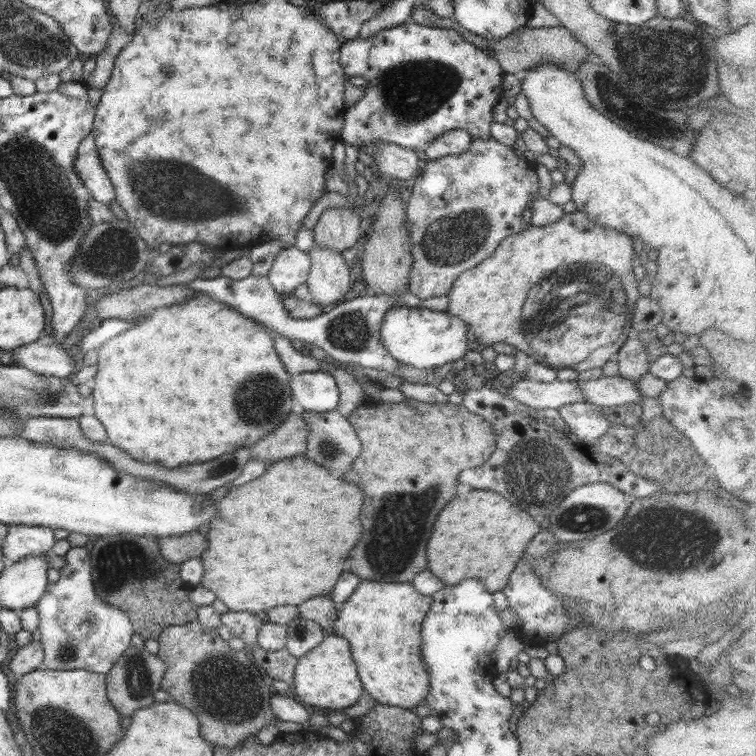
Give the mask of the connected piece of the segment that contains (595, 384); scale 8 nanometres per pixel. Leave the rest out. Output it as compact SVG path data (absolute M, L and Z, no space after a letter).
M619 375L599 376L591 380L576 380L585 401L597 407L614 407L639 402L639 391L634 381Z

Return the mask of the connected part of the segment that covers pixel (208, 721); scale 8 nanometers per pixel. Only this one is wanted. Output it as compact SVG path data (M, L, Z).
M197 621L181 626L165 627L158 637L158 643L159 651L156 656L166 669L161 678L160 690L169 695L169 701L184 706L197 716L201 726L199 734L211 746L235 748L247 736L256 736L258 730L267 724L275 724L280 735L303 729L295 722L283 722L273 715L269 706L273 695L263 683L258 670L259 663L252 661L246 650L237 651L229 648L228 642L221 640L215 629L203 629Z

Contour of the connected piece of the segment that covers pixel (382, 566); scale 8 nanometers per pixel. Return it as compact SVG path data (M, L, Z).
M407 397L399 403L380 402L377 406L367 407L360 404L346 419L359 439L361 452L357 458L353 458L349 469L343 472L343 480L349 484L357 484L357 488L363 492L363 536L359 544L355 544L353 552L347 556L351 572L357 574L360 580L409 583L427 566L425 542L433 530L433 522L439 510L449 502L449 496L453 496L453 490L459 483L459 473L487 461L495 450L495 434L490 421L481 416L481 413L477 414L477 408L449 402L427 404Z

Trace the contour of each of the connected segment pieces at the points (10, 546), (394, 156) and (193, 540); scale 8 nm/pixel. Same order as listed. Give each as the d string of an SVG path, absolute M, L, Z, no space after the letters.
M8 525L7 535L5 535L5 539L1 540L1 552L5 558L17 562L27 556L39 556L51 553L50 548L55 542L53 529L47 528L47 526Z
M379 142L376 147L376 158L373 160L382 179L396 178L409 181L419 172L417 156L412 149L404 149L393 144Z
M197 531L179 534L179 536L167 536L167 538L155 538L159 553L170 563L181 564L184 560L199 557L199 554L207 548L206 538Z

